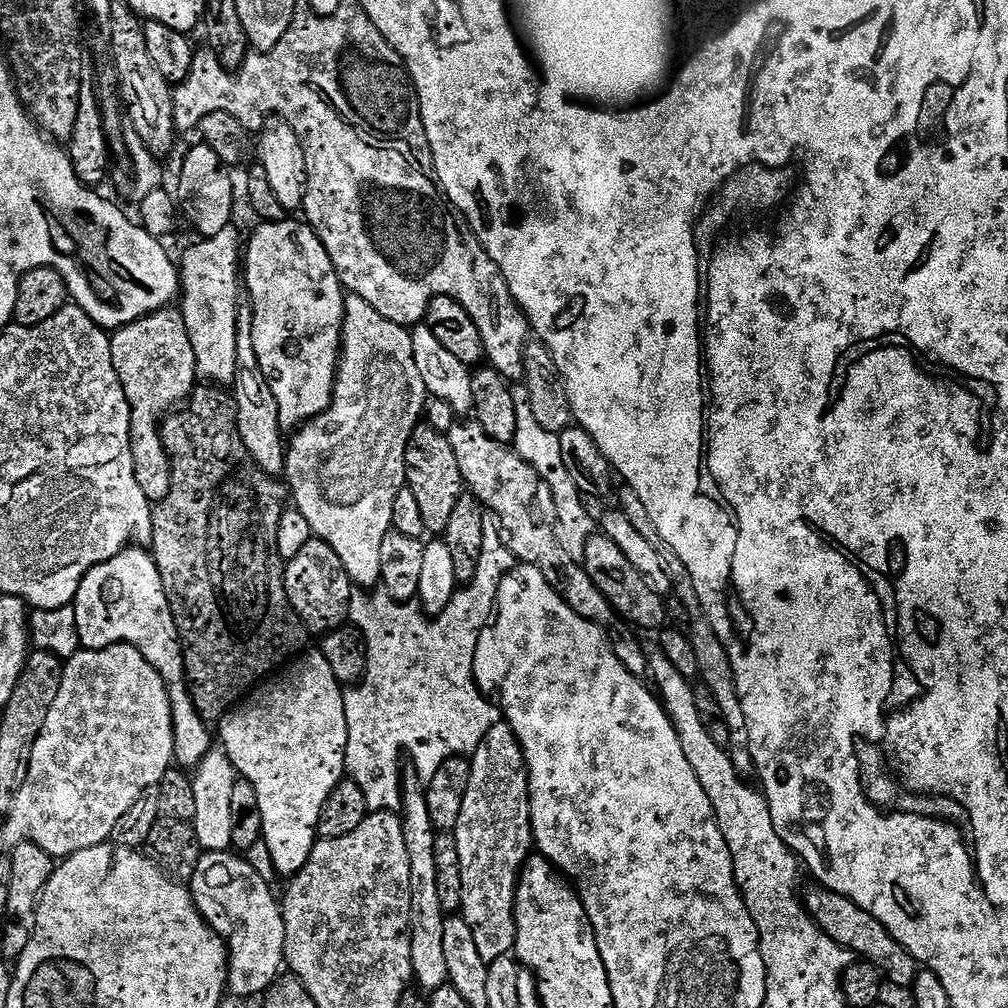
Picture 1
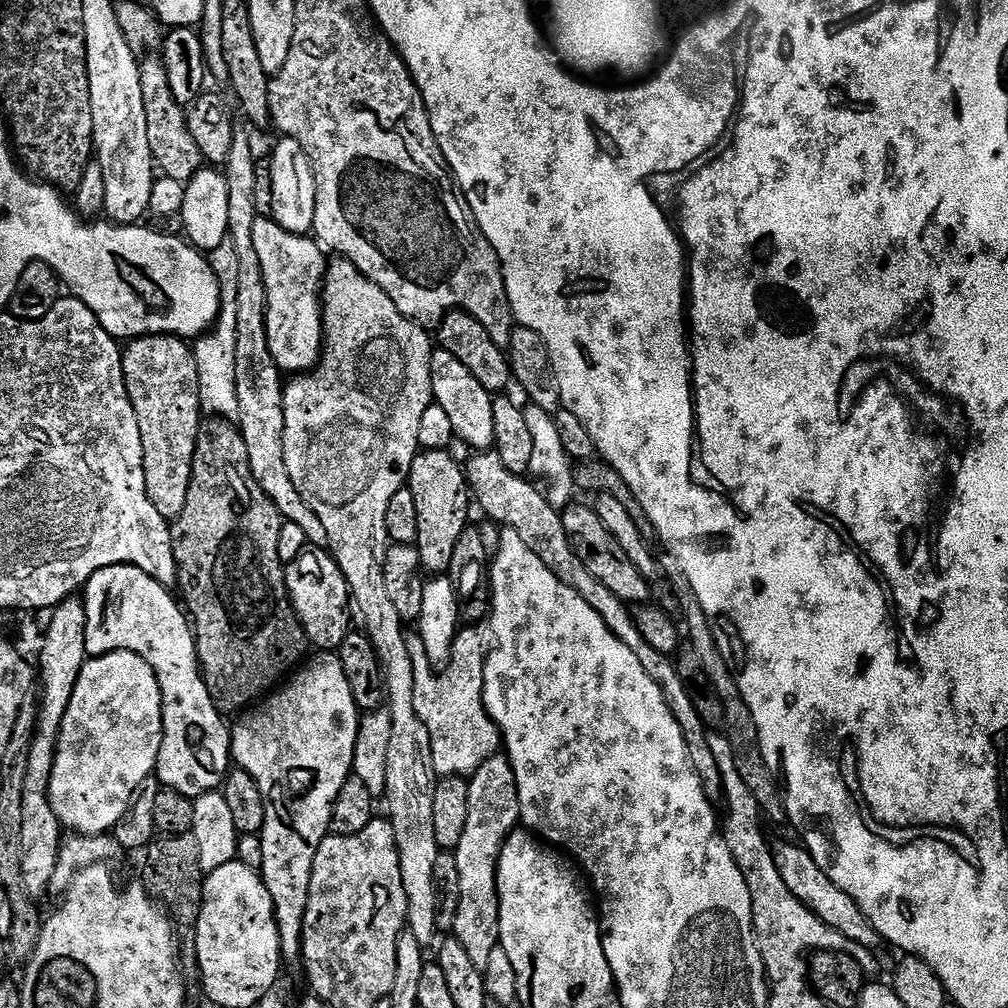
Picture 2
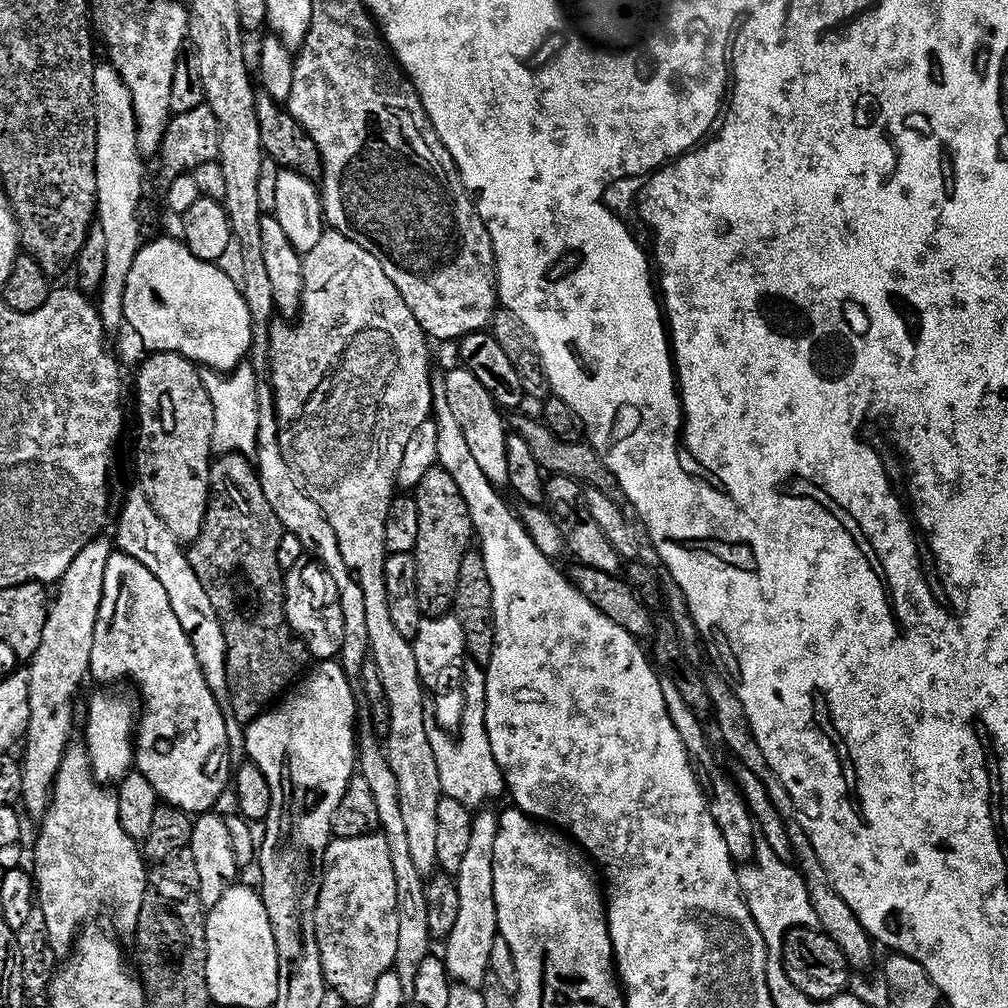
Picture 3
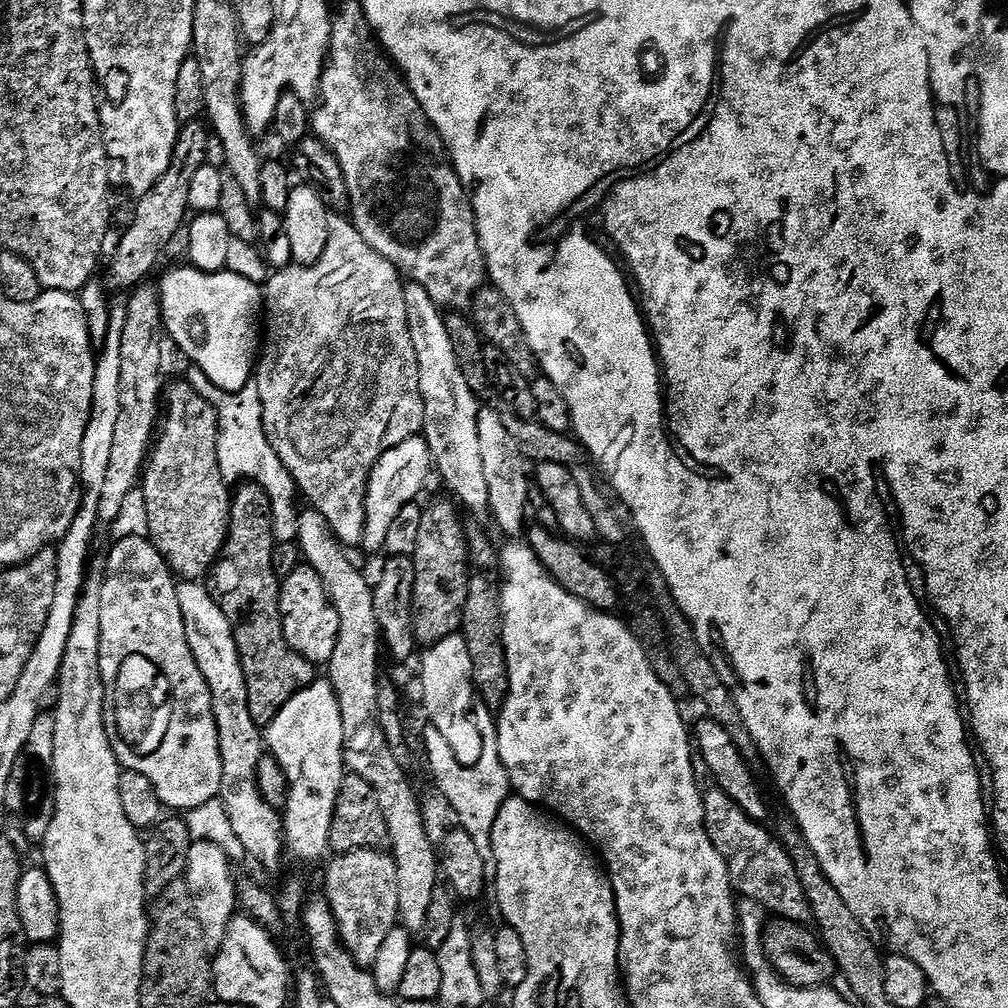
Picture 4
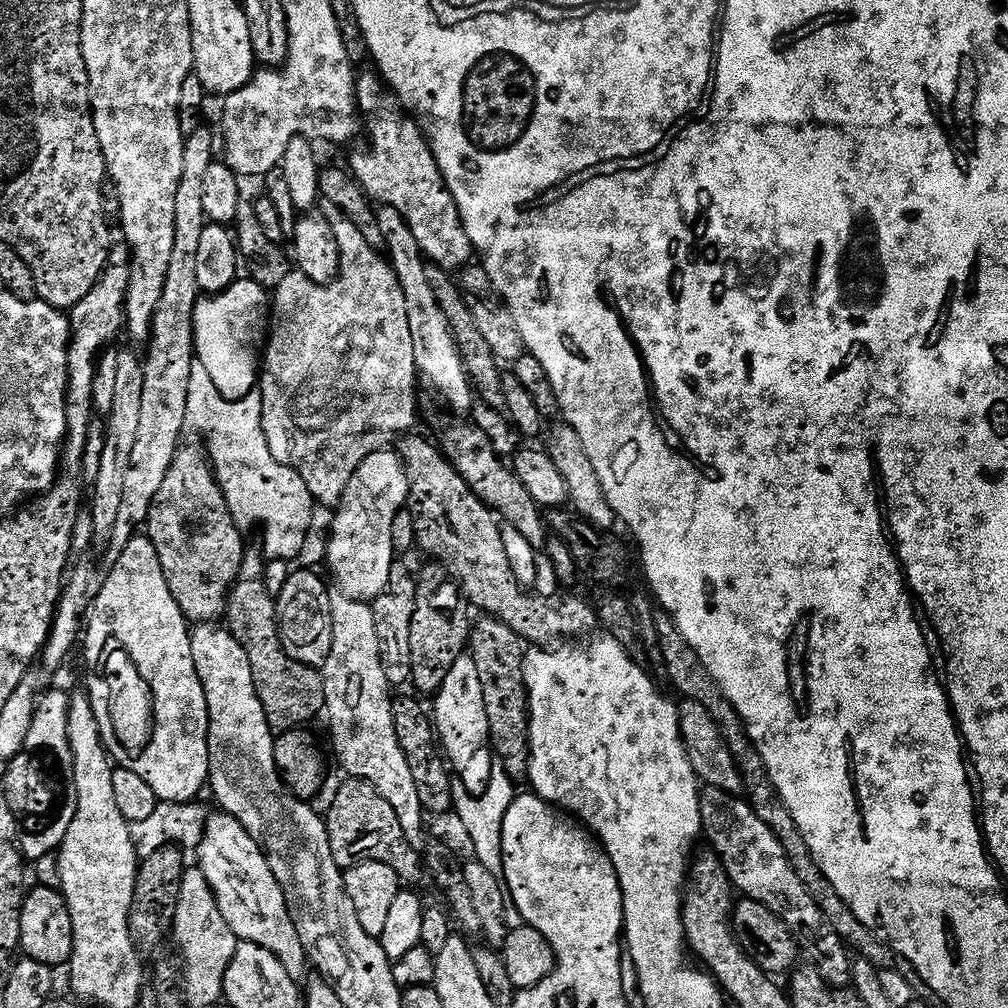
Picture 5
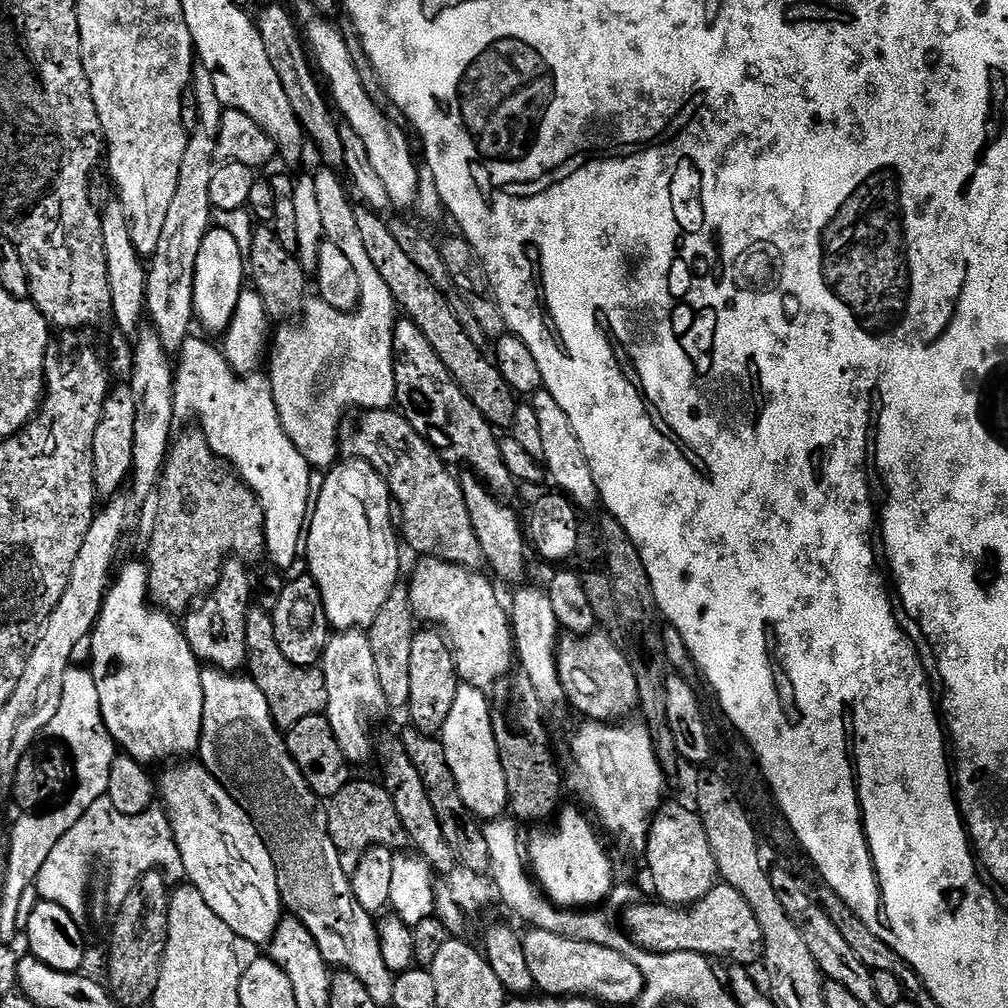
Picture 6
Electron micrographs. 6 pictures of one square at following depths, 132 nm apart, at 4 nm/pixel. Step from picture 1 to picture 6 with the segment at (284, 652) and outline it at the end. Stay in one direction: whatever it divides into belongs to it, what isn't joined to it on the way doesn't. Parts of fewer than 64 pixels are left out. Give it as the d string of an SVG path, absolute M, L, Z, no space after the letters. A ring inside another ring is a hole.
M249 607L246 614L246 650L248 662L247 675L266 694L266 702L270 706L272 721L281 730L287 730L302 722L302 718L310 718L327 713L328 695L326 694L326 678L319 667L303 668L294 666L286 654L278 646L278 638L274 638L274 622L272 613Z

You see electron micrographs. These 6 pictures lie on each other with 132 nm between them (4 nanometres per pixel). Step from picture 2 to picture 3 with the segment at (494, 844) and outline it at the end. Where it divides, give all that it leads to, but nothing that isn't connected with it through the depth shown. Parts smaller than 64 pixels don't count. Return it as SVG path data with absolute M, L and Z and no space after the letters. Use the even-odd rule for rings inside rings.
M480 810L472 817L470 847L462 870L454 878L458 886L458 923L443 945L442 959L448 976L455 983L483 989L490 980L490 949L498 934L498 910L494 902L494 842L498 838L500 817L492 810Z

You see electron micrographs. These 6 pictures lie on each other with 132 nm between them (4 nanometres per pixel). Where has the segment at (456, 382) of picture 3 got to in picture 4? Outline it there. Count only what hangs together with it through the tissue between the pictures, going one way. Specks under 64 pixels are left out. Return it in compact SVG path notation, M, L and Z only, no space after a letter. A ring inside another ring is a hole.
M487 406L481 407L480 413L478 414L478 443L482 450L482 470L486 470L486 490L490 490L490 502L488 503L488 509L490 511L490 516L493 516L498 527L508 535L508 538L520 538L525 535L526 523L524 524L524 519L529 519L530 509L528 504L528 491L530 489L530 462L523 456L522 451L518 450L518 445L514 442L513 438L510 438L509 431L505 429L505 425L502 423L499 414L495 412L494 408Z

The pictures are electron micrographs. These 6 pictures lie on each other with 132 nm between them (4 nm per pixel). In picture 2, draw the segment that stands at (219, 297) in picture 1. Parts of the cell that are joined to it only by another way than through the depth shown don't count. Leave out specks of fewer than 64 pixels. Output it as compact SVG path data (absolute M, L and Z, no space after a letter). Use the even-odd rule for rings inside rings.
M224 240L218 250L210 253L210 263L220 283L220 316L211 331L199 337L194 344L200 406L209 417L236 422L240 419L240 411L234 358L234 350L238 346L238 253L234 250L234 242Z

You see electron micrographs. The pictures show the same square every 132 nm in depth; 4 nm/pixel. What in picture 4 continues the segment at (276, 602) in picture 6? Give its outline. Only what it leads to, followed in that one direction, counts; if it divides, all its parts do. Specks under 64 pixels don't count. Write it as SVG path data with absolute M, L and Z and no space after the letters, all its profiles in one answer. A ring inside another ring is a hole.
M277 543L274 554L274 574L281 580L280 613L282 614L282 630L286 642L302 658L311 664L326 666L334 654L334 646L338 646L338 610L330 602L326 594L326 586L322 586L322 578L318 578L318 570L301 566L302 553L299 543Z

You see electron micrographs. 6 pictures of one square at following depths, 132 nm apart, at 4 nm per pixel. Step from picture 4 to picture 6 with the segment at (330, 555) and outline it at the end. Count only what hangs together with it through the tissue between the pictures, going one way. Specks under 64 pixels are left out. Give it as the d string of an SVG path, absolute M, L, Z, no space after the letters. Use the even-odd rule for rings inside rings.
M363 631L336 632L331 637L322 657L322 671L326 678L326 694L328 695L327 718L330 730L334 730L334 738L338 738L338 746L342 746L342 754L353 765L363 760L373 759L372 732L368 729L368 719L375 712L385 711L386 705L382 686L378 686L378 670L374 666L374 650L370 650L370 642Z

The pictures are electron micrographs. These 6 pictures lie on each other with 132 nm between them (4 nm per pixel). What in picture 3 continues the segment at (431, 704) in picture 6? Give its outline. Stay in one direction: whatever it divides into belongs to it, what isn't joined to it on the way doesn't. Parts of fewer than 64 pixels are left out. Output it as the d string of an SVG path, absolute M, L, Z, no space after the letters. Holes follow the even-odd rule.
M439 466L432 468L422 482L414 490L418 502L418 546L414 553L418 566L418 602L422 606L425 617L449 615L456 607L456 591L458 590L458 574L462 570L462 558L473 547L474 533L470 510L466 510L466 502L462 494L458 494L458 485L454 478L446 474L446 470Z

